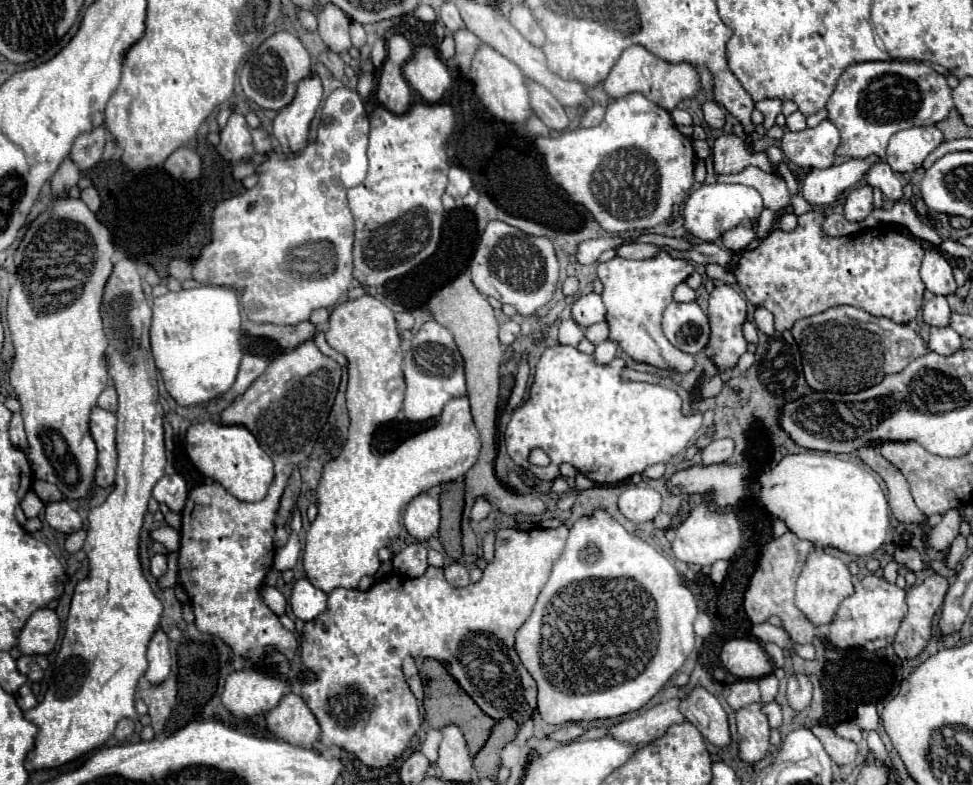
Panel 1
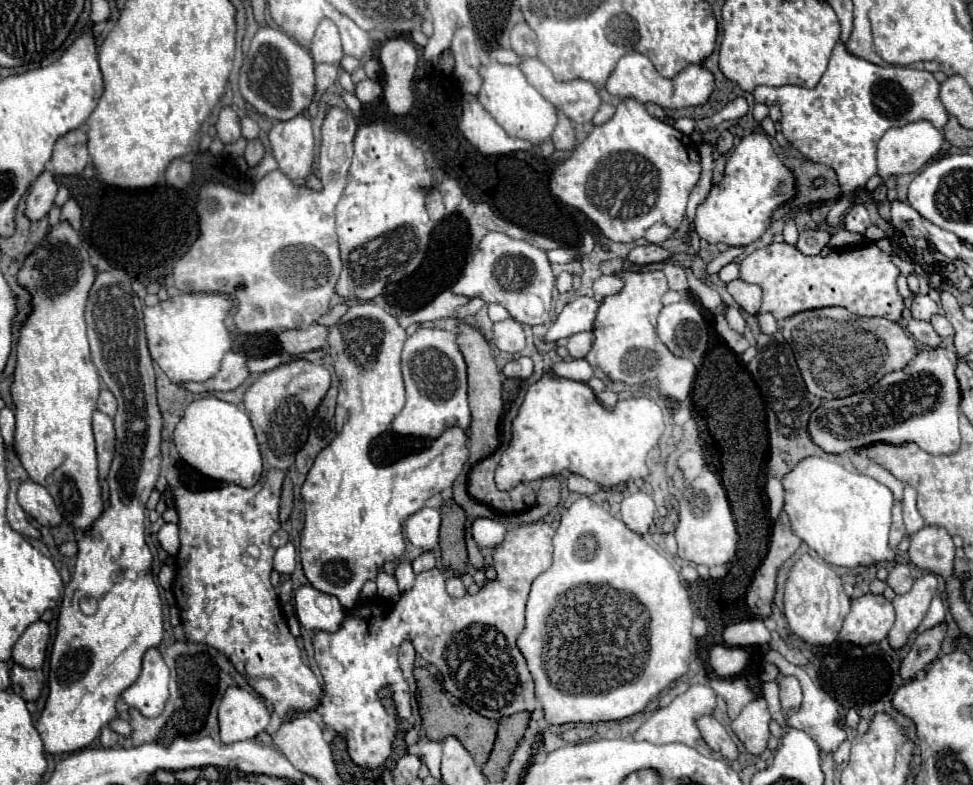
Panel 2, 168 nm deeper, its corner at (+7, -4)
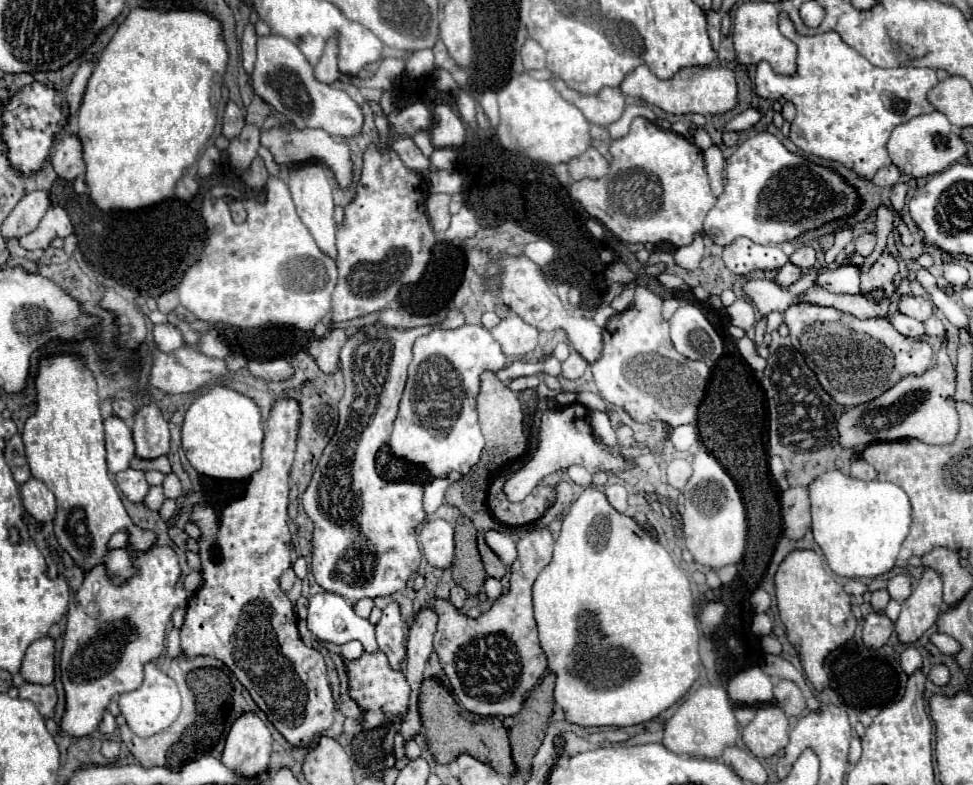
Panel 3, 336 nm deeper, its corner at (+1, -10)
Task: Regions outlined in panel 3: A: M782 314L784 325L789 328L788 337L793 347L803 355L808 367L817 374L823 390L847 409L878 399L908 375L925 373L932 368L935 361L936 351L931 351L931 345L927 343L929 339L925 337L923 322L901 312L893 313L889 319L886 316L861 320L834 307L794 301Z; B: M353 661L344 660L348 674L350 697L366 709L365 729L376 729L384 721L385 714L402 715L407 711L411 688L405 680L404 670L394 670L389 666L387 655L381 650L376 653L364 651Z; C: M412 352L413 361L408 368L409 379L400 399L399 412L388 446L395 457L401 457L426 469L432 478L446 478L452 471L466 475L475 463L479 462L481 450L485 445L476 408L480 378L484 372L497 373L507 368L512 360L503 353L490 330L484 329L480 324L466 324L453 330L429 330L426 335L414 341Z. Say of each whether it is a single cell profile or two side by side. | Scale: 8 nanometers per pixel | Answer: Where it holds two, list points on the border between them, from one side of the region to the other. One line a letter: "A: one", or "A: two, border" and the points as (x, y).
A: two, border (889, 319), (890, 324), (901, 334), (924, 337)
B: one
C: one

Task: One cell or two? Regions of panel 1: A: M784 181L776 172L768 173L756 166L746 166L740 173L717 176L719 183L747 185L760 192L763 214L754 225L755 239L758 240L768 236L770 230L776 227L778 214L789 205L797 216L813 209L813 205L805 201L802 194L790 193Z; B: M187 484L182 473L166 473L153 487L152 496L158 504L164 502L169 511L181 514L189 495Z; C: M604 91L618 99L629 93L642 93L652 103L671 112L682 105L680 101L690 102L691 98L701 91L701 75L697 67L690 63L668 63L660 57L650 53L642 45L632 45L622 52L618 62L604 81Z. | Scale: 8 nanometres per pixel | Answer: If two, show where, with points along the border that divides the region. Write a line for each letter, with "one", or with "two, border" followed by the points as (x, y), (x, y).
A: one
B: one
C: one

